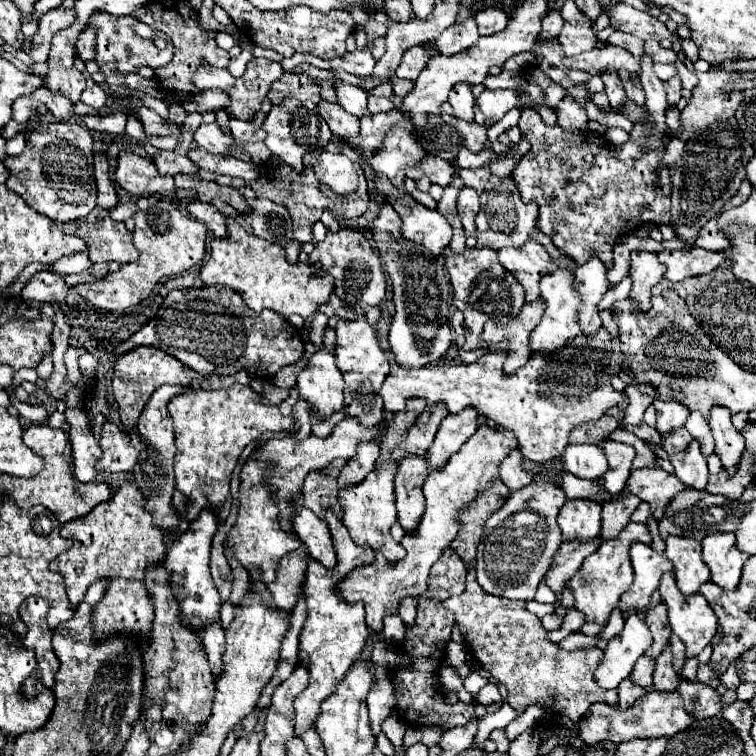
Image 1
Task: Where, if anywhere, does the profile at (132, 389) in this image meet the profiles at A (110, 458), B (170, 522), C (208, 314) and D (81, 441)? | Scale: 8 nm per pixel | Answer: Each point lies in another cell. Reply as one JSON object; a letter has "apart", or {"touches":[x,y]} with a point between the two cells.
{"A":{"touches":[124,429]},"B":{"touches":[153,392]},"C":{"touches":[161,350]},"D":"apart"}

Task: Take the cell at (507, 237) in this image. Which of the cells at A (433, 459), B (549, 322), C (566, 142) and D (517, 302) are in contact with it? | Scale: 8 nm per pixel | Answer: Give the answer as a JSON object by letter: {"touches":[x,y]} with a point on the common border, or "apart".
{"A":"apart","B":{"touches":[566,268]},"C":{"touches":[536,223]},"D":{"touches":[487,247]}}

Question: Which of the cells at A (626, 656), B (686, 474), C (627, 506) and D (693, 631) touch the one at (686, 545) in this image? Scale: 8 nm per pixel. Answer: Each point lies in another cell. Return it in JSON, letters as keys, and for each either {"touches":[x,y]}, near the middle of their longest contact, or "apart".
{"A":"apart","B":"apart","C":"apart","D":{"touches":[678,587]}}

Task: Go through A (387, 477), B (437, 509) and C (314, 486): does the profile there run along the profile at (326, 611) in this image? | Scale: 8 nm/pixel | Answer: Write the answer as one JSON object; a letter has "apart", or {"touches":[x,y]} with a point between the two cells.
{"A":{"touches":[352,539]},"B":{"touches":[355,602]},"C":{"touches":[332,512]}}

